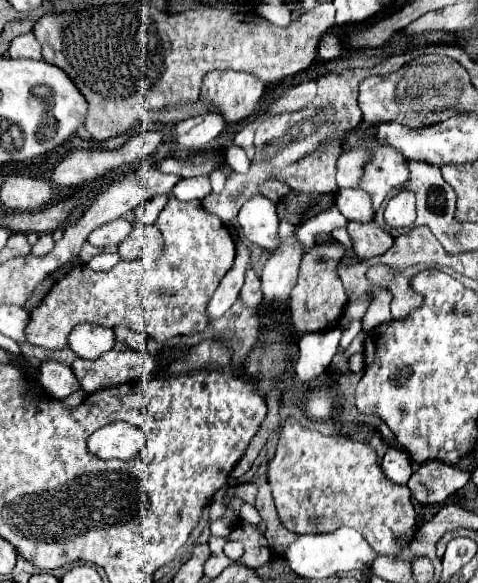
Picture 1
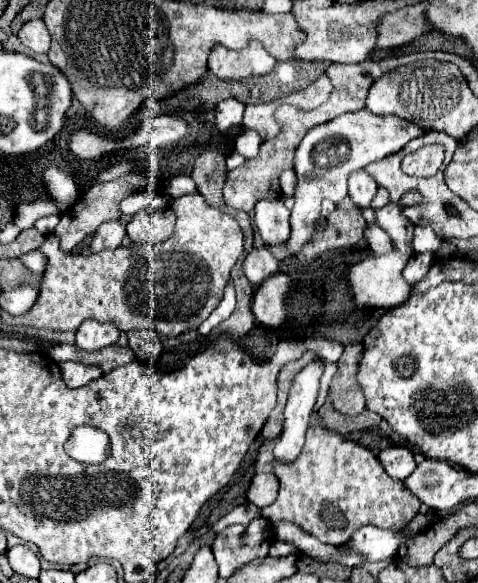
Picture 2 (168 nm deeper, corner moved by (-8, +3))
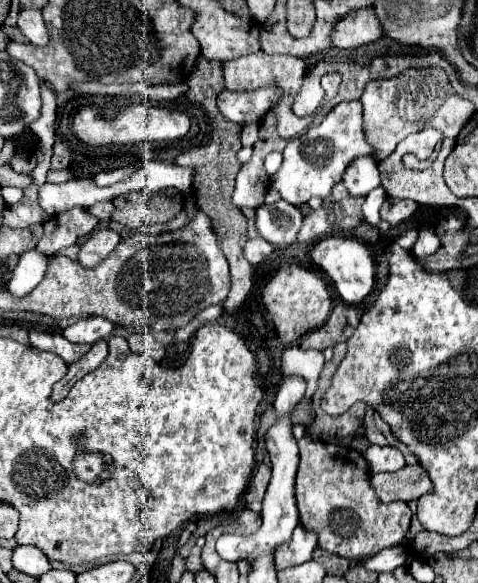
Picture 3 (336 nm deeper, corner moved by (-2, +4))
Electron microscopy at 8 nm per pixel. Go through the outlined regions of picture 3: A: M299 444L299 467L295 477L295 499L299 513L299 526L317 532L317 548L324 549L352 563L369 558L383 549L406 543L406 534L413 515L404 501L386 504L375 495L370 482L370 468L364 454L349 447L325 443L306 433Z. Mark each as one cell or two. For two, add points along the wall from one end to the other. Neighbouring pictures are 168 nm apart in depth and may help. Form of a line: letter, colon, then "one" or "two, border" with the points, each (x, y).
A: one

